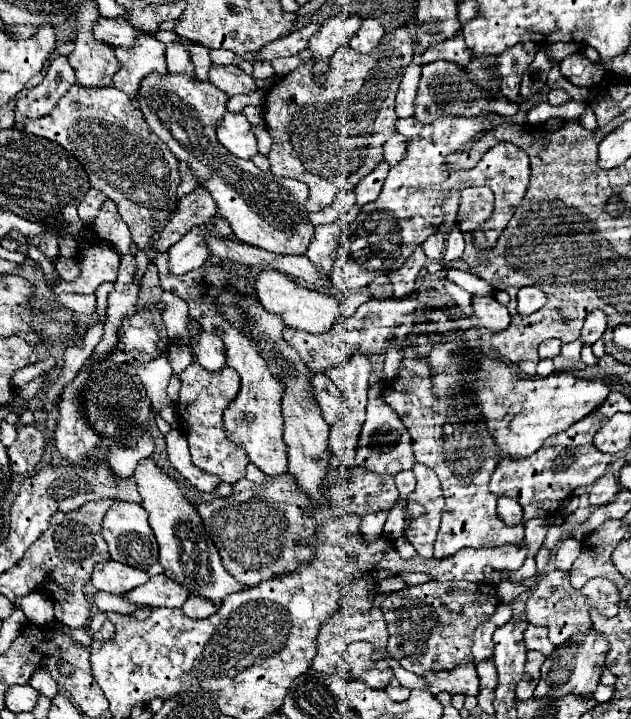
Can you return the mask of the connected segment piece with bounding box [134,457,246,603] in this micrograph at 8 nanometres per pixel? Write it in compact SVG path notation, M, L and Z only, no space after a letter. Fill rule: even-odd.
M150 457L138 461L134 469L134 479L138 493L142 497L142 507L148 511L148 521L160 547L160 563L164 567L166 577L188 587L194 595L206 597L214 603L222 603L222 599L230 593L246 589L240 583L236 583L230 577L230 573L222 567L216 545L204 529L198 511L182 493L178 481L166 475Z

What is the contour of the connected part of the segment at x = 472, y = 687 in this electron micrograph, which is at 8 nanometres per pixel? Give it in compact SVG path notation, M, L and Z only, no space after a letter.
M474 663L468 665L460 665L454 671L440 671L436 673L428 673L426 681L430 685L430 693L438 695L442 691L448 693L462 693L462 695L474 695L480 689L480 681L476 677L476 667Z

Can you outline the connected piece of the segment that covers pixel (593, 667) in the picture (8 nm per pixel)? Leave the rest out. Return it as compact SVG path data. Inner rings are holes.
M590 629L590 633L576 633L576 637L572 637L572 641L566 641L564 645L556 647L552 651L552 655L544 661L542 677L540 677L540 683L534 691L534 697L536 699L538 697L560 699L566 693L590 697L600 683L606 653L608 653L608 641L606 641L604 635L600 635L594 629Z

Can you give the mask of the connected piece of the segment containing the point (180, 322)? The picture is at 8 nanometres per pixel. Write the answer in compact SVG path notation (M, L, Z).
M168 291L162 293L162 301L168 305L168 309L162 313L168 335L178 345L188 345L188 309L186 309L186 303Z

